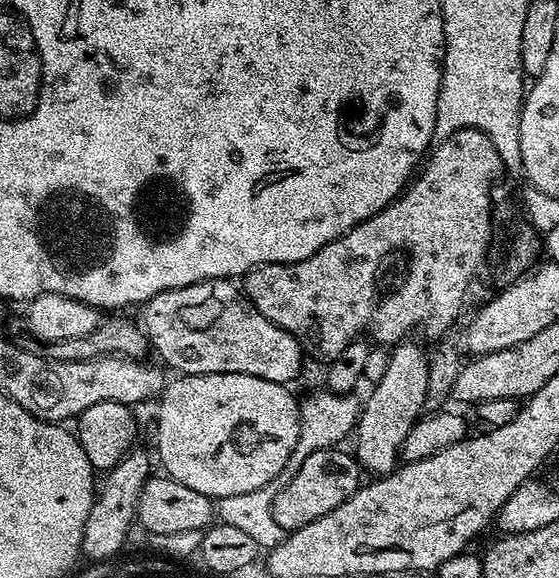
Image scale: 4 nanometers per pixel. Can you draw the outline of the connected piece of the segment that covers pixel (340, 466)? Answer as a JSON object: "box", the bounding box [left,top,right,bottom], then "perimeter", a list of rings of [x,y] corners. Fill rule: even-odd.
{"box":[274,447,362,531],"perimeter":[[[333,447],[314,451],[303,463],[302,469],[286,485],[278,491],[278,499],[274,499],[274,523],[286,531],[306,527],[306,523],[314,523],[314,519],[322,519],[322,515],[330,515],[334,507],[342,507],[346,499],[350,499],[362,484],[362,470],[351,452],[343,453],[342,448]]]}

